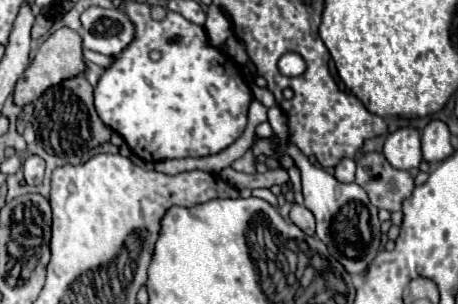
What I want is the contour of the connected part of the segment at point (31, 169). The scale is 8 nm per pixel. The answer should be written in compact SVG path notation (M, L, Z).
M27 157L23 159L23 171L29 175L29 185L39 185L45 171L45 161L41 157Z

